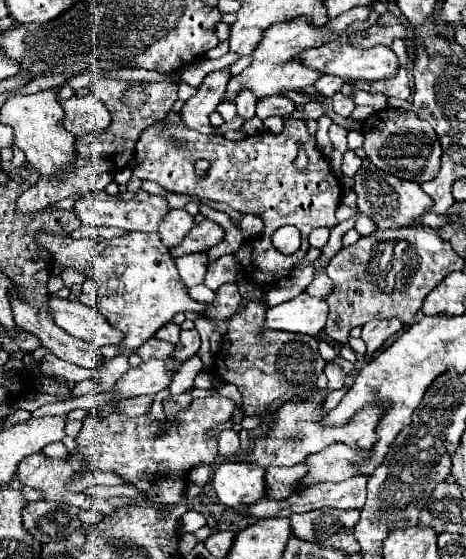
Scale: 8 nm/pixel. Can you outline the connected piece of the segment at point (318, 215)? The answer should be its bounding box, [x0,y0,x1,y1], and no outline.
[133,111,341,283]

